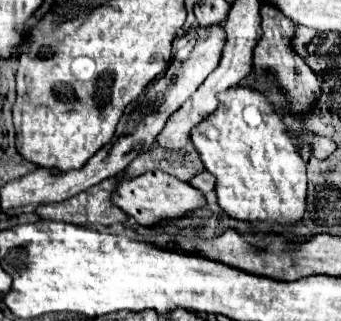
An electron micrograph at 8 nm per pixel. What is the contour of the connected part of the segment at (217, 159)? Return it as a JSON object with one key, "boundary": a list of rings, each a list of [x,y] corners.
{"boundary":[[[232,87],[218,95],[218,103],[218,109],[192,129],[190,139],[204,169],[216,177],[216,195],[224,213],[252,221],[252,231],[258,233],[268,233],[274,223],[292,225],[300,221],[306,213],[306,163],[294,143],[296,139],[288,135],[282,115],[274,109],[264,91],[252,87]]]}

